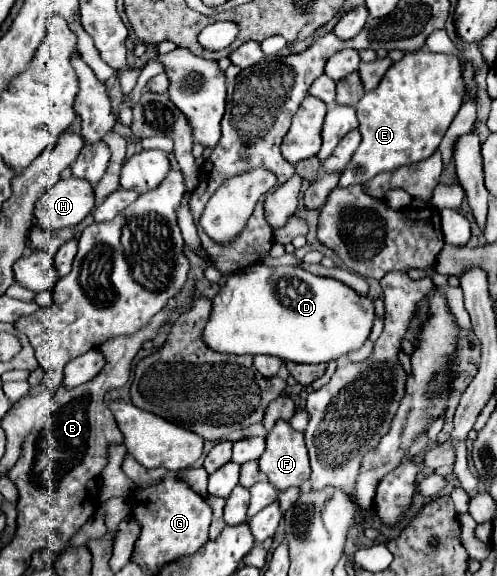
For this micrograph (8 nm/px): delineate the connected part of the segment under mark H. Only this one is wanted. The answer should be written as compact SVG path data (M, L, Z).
M80 178L58 180L56 186L48 188L34 206L34 218L46 230L74 228L94 208L94 190L90 182Z

